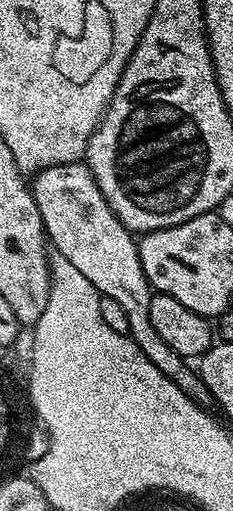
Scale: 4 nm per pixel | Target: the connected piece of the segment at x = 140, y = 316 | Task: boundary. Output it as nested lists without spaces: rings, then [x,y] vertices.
[[[72,161],[68,165],[46,167],[31,178],[30,188],[34,195],[34,203],[38,203],[38,211],[42,215],[44,231],[51,248],[59,256],[65,257],[81,275],[86,275],[86,279],[90,279],[90,283],[94,283],[94,287],[101,297],[115,299],[122,306],[128,324],[127,334],[132,338],[132,342],[144,352],[146,359],[150,359],[150,363],[154,363],[154,367],[158,367],[158,371],[162,371],[162,375],[170,378],[191,401],[196,402],[197,405],[207,406],[210,394],[208,388],[202,383],[199,372],[193,366],[191,369],[188,366],[191,364],[185,358],[180,357],[178,351],[174,351],[174,347],[170,347],[170,343],[165,343],[162,335],[158,335],[158,331],[154,331],[154,323],[150,323],[150,299],[154,290],[146,279],[146,271],[142,271],[142,259],[137,238],[120,222],[118,215],[114,215],[114,211],[106,203],[106,199],[94,179],[94,175],[88,170],[87,164]]]

